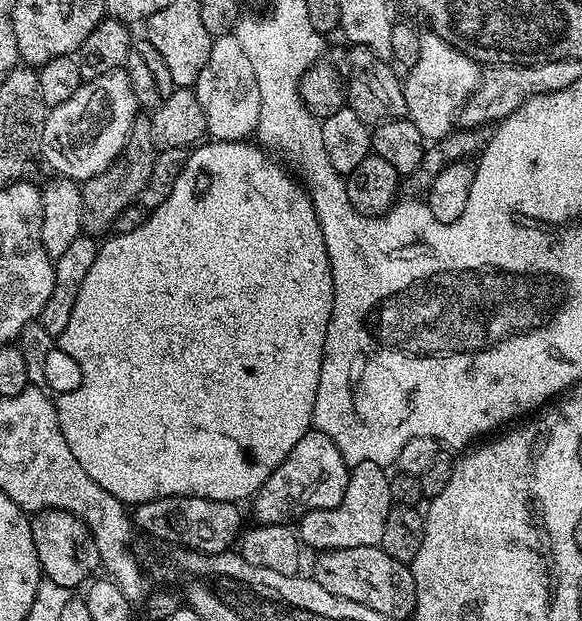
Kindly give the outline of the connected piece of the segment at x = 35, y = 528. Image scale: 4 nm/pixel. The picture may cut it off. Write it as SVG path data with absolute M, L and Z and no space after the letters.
M49 508L31 519L30 529L32 542L36 542L36 558L40 562L45 579L56 582L56 586L63 590L70 590L78 587L81 589L95 575L99 567L98 551L90 528L83 520L70 512Z

